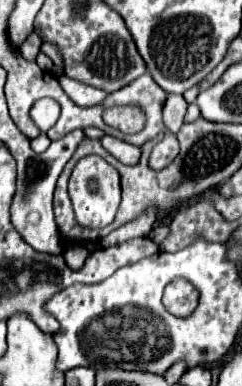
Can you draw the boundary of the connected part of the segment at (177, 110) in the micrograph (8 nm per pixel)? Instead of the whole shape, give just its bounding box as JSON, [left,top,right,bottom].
[163,94,189,132]

